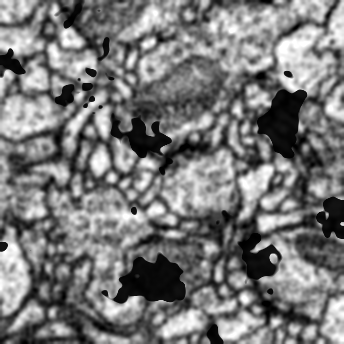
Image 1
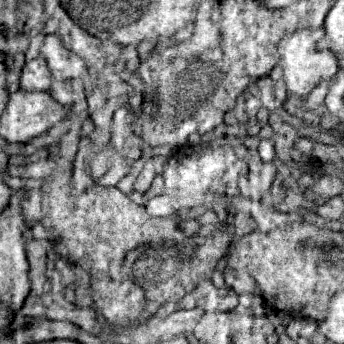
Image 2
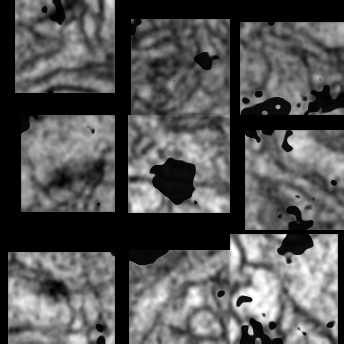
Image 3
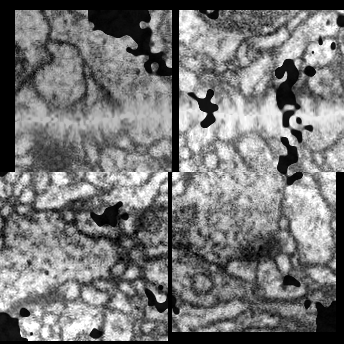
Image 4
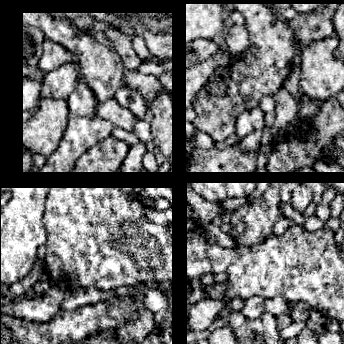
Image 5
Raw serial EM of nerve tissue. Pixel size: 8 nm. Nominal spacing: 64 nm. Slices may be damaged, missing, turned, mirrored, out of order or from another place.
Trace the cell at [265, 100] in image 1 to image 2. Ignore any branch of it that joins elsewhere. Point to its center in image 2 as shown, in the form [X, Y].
[254, 104]

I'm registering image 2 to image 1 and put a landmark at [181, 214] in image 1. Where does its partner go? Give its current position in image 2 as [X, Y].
[181, 214]

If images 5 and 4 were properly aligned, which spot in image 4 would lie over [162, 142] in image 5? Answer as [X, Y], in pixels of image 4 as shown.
[197, 139]

